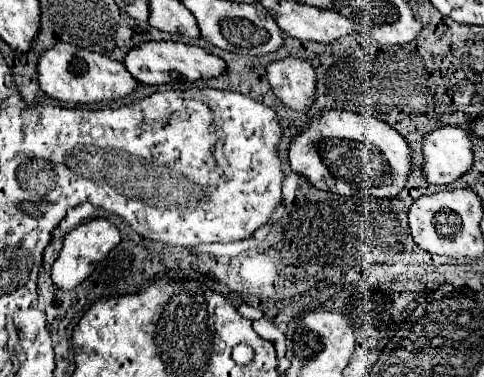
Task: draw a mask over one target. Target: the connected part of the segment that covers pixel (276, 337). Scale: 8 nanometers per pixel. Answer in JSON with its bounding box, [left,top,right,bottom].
[254,318,286,358]

